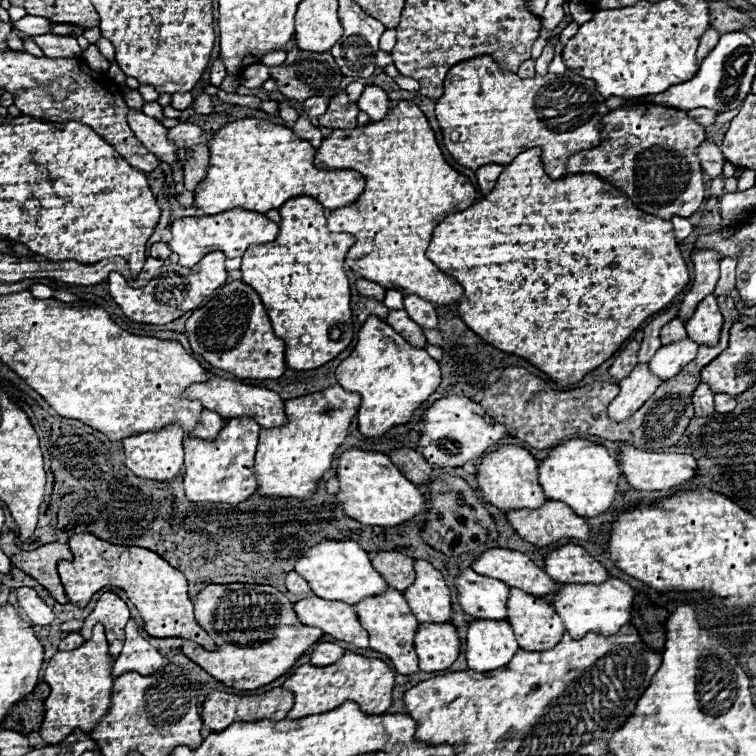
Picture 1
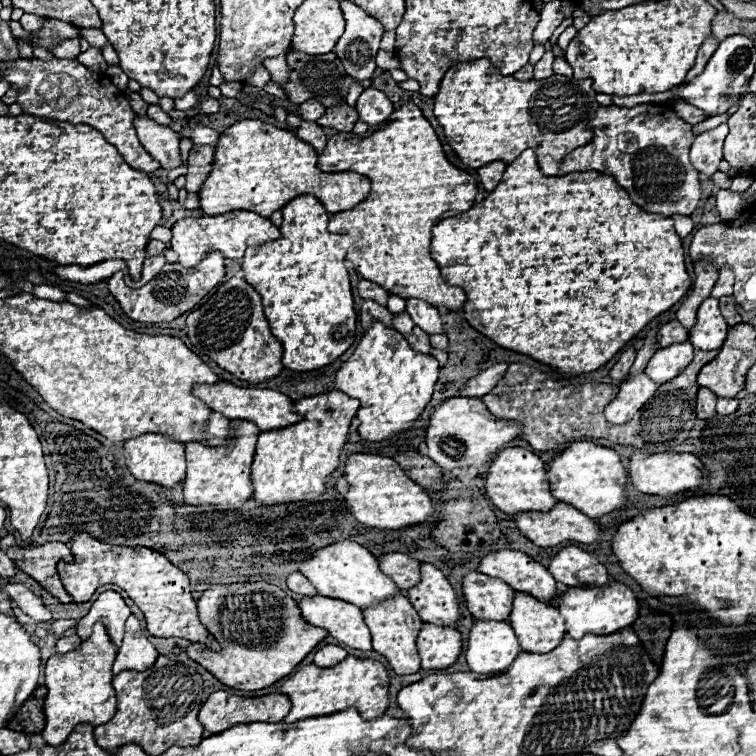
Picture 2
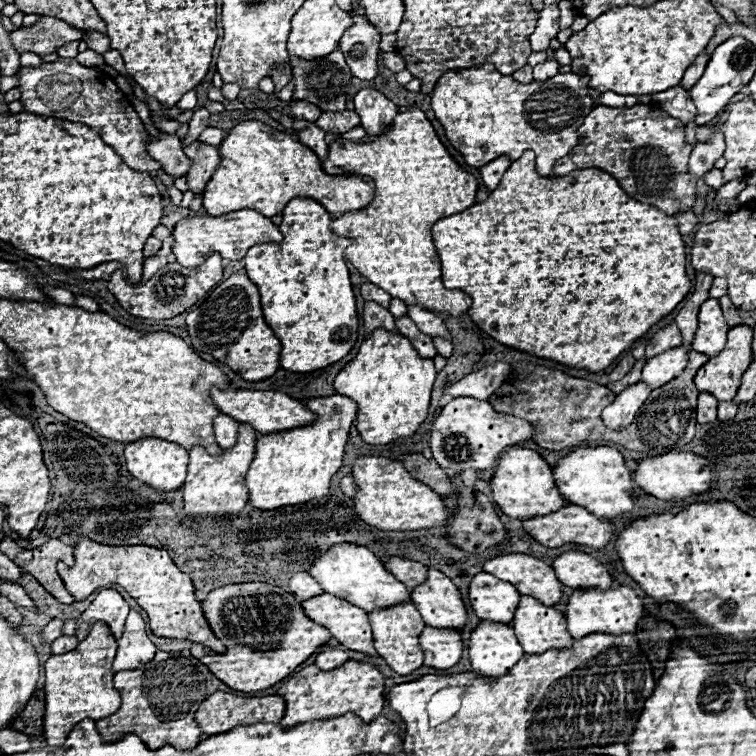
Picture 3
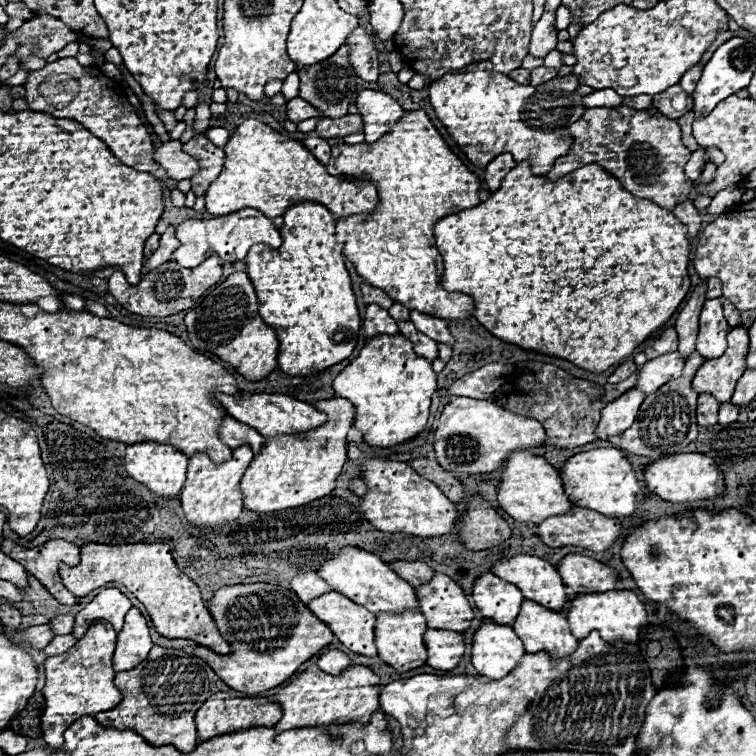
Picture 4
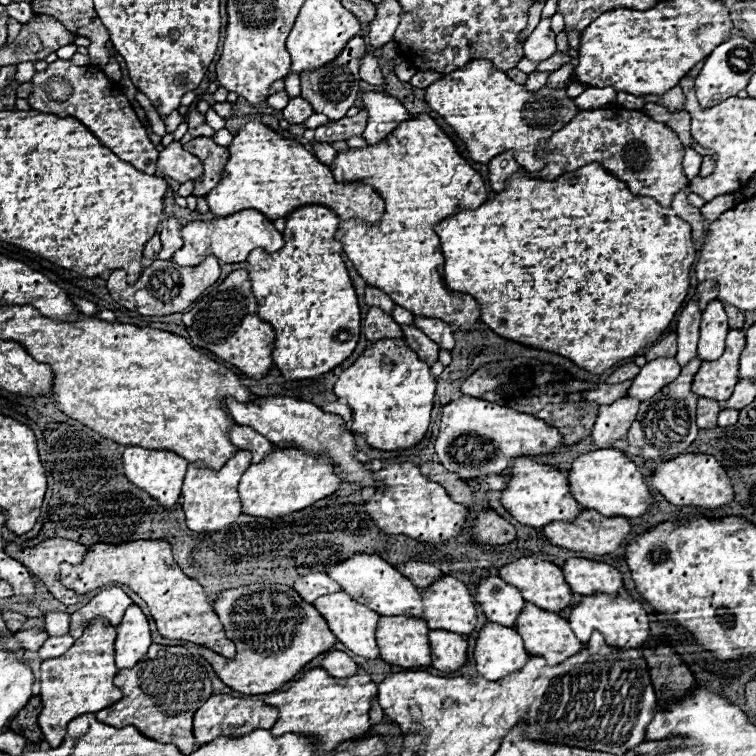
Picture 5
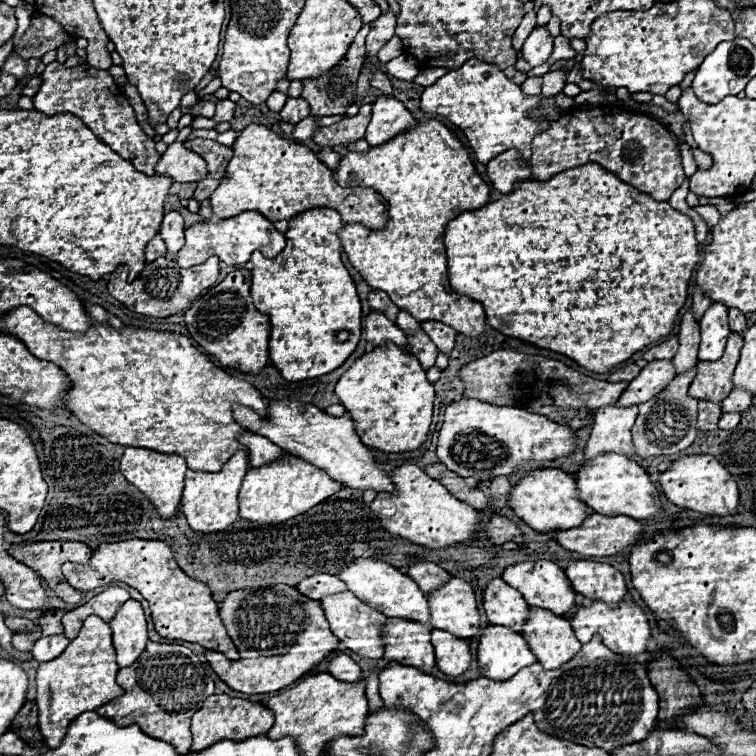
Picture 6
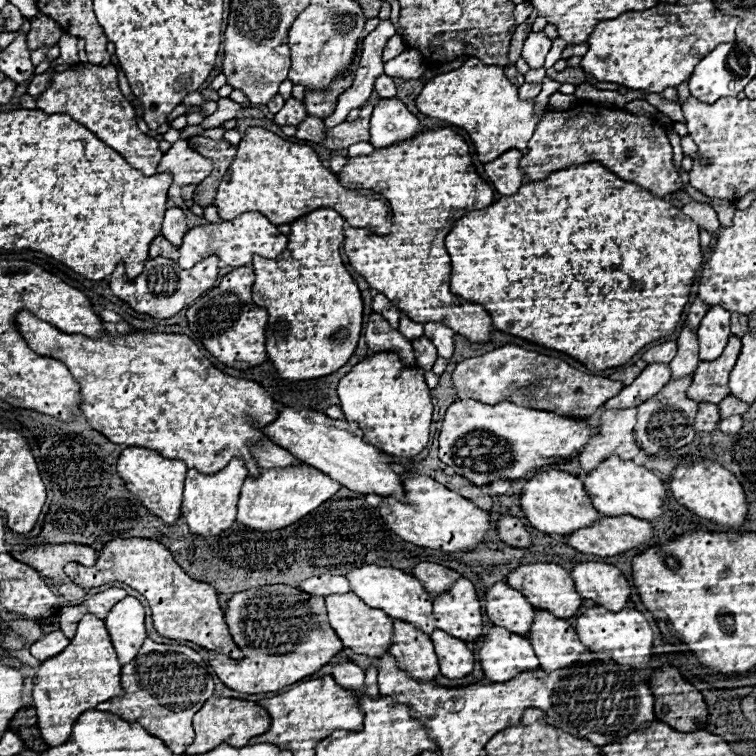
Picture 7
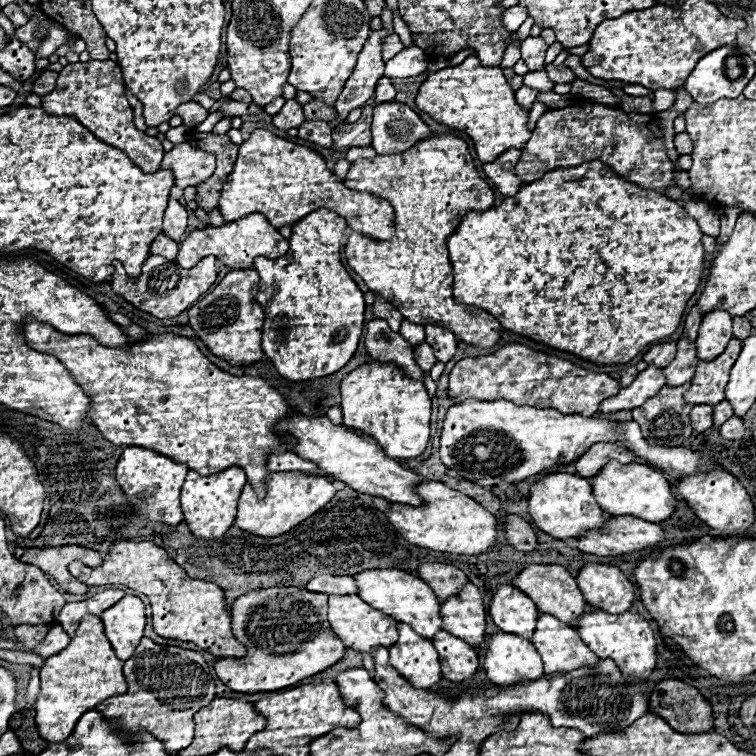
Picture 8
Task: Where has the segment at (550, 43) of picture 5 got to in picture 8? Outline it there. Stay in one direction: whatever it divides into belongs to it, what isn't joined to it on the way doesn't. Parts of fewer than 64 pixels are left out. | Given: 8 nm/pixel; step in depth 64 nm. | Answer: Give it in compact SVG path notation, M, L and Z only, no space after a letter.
M528 36L522 46L522 60L528 64L530 72L536 72L544 68L544 54L548 50L548 44L542 40L542 36Z

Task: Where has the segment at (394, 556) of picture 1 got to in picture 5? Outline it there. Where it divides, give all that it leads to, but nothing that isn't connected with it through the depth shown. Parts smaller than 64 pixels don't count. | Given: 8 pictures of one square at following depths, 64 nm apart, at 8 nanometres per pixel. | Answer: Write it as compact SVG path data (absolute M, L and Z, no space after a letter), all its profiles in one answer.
M406 562L406 564L398 564L396 570L402 576L406 576L418 588L426 588L426 584L432 584L434 580L438 580L440 576L444 576L436 566L426 564L426 562Z

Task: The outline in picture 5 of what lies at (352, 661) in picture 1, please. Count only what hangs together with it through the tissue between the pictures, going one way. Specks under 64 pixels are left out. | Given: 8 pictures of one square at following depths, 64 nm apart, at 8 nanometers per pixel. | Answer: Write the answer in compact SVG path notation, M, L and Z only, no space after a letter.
M312 668L304 672L302 678L298 678L288 690L266 698L266 704L276 706L280 712L280 718L270 732L274 736L282 736L284 732L316 734L322 742L322 752L334 750L342 740L356 738L370 730L368 712L376 694L378 684L372 682L364 668L358 668L358 672L350 678L332 678L322 668Z

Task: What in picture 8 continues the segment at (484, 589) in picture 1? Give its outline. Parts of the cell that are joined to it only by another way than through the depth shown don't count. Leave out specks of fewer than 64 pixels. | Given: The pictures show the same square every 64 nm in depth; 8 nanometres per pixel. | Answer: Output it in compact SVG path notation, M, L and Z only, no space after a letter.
M502 584L492 594L488 614L500 630L530 640L540 612L534 608L534 602L526 594L518 592L518 588Z

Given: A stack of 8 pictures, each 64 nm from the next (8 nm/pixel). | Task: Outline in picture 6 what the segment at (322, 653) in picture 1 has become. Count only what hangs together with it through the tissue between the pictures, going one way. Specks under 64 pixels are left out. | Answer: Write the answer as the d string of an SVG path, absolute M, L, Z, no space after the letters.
M340 652L338 654L332 654L328 658L328 672L334 678L342 680L342 682L354 682L354 680L358 680L362 676L360 666L350 656L340 654Z

